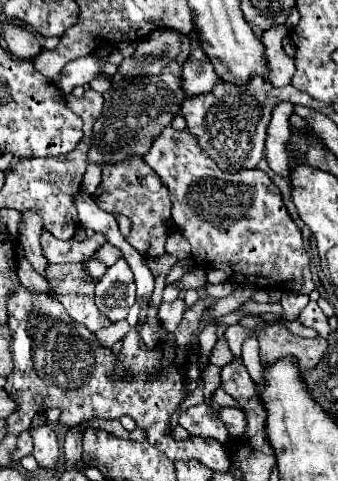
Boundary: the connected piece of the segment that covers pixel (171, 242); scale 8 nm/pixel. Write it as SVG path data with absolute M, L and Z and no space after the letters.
M174 232L166 238L166 252L176 256L178 260L186 260L190 258L190 244L182 238L180 232Z

